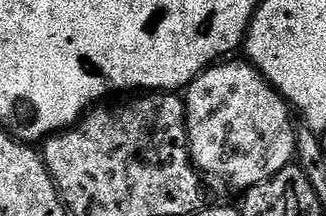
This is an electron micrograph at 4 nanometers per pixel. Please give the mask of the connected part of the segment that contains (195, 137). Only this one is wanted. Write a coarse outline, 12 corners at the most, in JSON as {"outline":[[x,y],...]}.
{"outline":[[245,60],[184,91],[189,154],[244,192],[297,153],[295,114]]}

